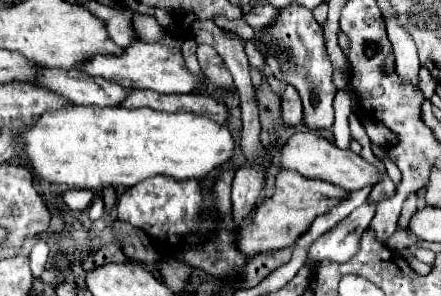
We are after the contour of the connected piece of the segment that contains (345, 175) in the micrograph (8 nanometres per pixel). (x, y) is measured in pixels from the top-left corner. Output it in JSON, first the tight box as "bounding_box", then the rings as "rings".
{"bounding_box":[279,131,379,191],"rings":[[[313,131],[295,133],[289,137],[289,141],[279,151],[279,167],[293,169],[309,179],[323,179],[323,181],[339,185],[347,191],[355,191],[365,185],[375,185],[379,181],[377,169],[373,165],[365,163],[361,155],[355,155],[353,151],[343,151]]]}

